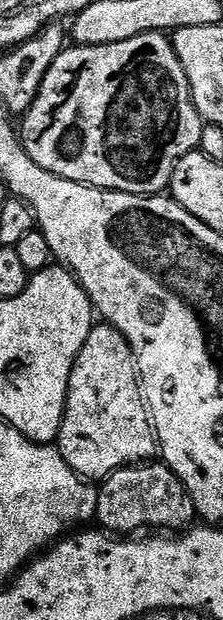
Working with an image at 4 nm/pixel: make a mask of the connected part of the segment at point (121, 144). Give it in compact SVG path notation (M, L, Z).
M155 31L154 33L142 33L138 37L130 37L128 41L114 41L108 45L94 45L82 47L69 46L50 65L38 93L34 97L34 105L24 112L22 122L19 124L18 134L20 142L24 144L26 153L42 169L62 177L66 181L78 181L88 187L101 187L103 191L121 191L131 195L158 195L169 190L174 165L186 153L197 150L202 141L202 133L206 126L204 118L198 113L198 109L192 100L192 90L186 81L186 73L182 69L182 61L178 61L178 53L172 48L172 40L167 34Z

